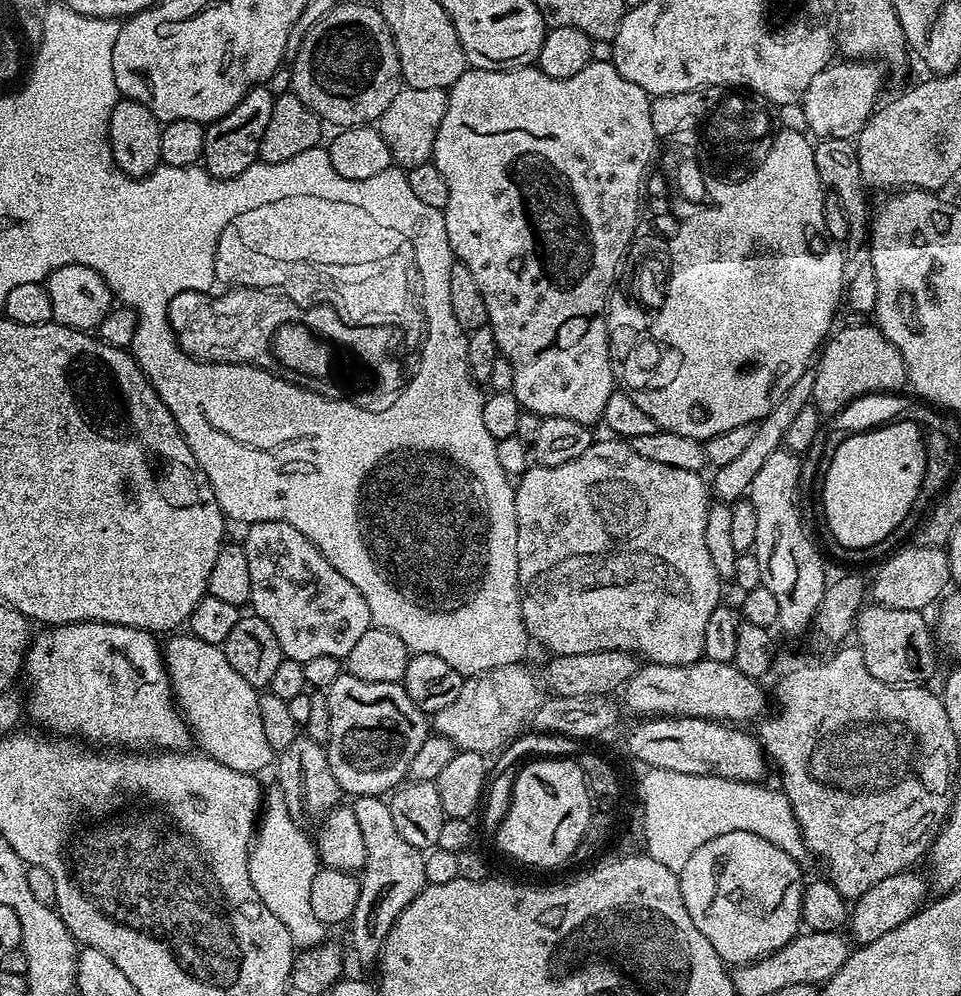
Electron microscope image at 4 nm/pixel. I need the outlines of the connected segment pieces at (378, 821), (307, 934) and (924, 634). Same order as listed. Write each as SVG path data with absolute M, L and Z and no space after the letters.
M358 796L351 801L350 806L354 810L354 818L358 818L362 839L366 842L366 862L359 877L358 906L354 906L350 921L352 948L362 963L375 965L384 948L385 935L392 931L402 910L406 910L406 906L410 906L410 902L414 902L414 898L418 898L418 894L426 886L425 853L410 846L410 842L406 842L406 838L398 834L387 799Z
M272 790L269 796L267 793L266 803L263 805L262 815L248 853L250 882L254 886L258 898L266 906L266 910L270 910L270 914L274 914L274 918L278 918L278 922L282 922L282 926L286 926L286 930L290 930L293 945L299 946L301 949L314 948L317 944L325 943L326 940L326 936L324 936L326 925L318 922L318 918L314 918L314 910L310 910L310 886L314 886L314 878L318 871L318 857L313 837L307 836L304 832L307 831L290 818L281 792Z
M875 602L861 608L856 617L854 636L858 641L860 653L864 655L866 670L874 674L884 684L897 686L920 686L936 672L937 645L934 632L924 621L925 613L914 610L898 610Z

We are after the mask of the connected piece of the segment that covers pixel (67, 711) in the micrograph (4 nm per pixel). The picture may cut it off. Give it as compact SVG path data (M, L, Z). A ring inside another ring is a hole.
M87 620L86 622L78 622L77 624L58 624L55 626L45 627L43 630L40 630L40 633L33 635L31 637L30 643L28 645L27 652L24 653L22 657L22 668L23 671L27 674L28 671L28 684L26 688L26 716L29 720L32 719L34 723L41 724L36 725L44 730L51 730L53 733L59 734L65 738L79 738L81 741L87 742L92 746L151 746L156 750L184 750L187 749L187 744L189 740L190 744L190 729L188 723L184 721L184 717L173 697L172 694L172 684L168 680L168 667L164 665L164 654L161 648L161 645L158 643L156 645L157 637L153 633L142 630L141 628L135 628L134 626L118 626L117 624L107 624L106 622L94 622L93 620Z

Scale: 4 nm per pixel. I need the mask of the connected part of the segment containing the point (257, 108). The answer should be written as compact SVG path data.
M254 87L244 95L242 102L238 102L238 106L234 106L234 110L230 110L230 114L205 127L202 166L215 180L234 178L257 163L262 134L266 130L266 122L270 122L273 99L268 87Z

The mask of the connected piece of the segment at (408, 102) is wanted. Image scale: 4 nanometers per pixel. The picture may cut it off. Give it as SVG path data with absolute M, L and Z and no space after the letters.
M407 86L401 87L398 94L386 110L382 110L378 127L386 146L390 146L393 161L401 169L429 163L434 150L434 138L438 134L438 126L442 126L442 114L446 114L448 93L445 89L418 90Z

